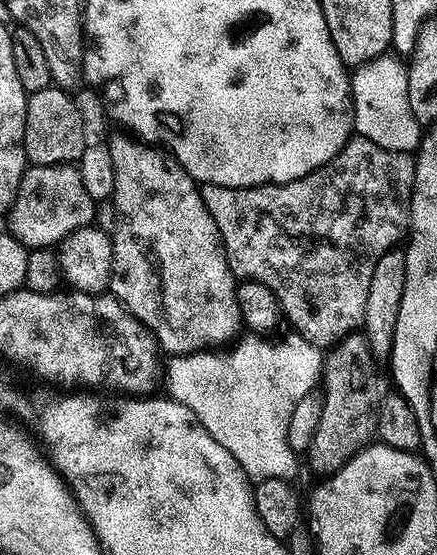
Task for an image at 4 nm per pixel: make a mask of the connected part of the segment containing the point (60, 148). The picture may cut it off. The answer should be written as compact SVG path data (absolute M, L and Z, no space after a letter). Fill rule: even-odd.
M52 84L27 95L27 116L23 147L32 166L65 166L78 163L89 145L83 114L66 89Z

